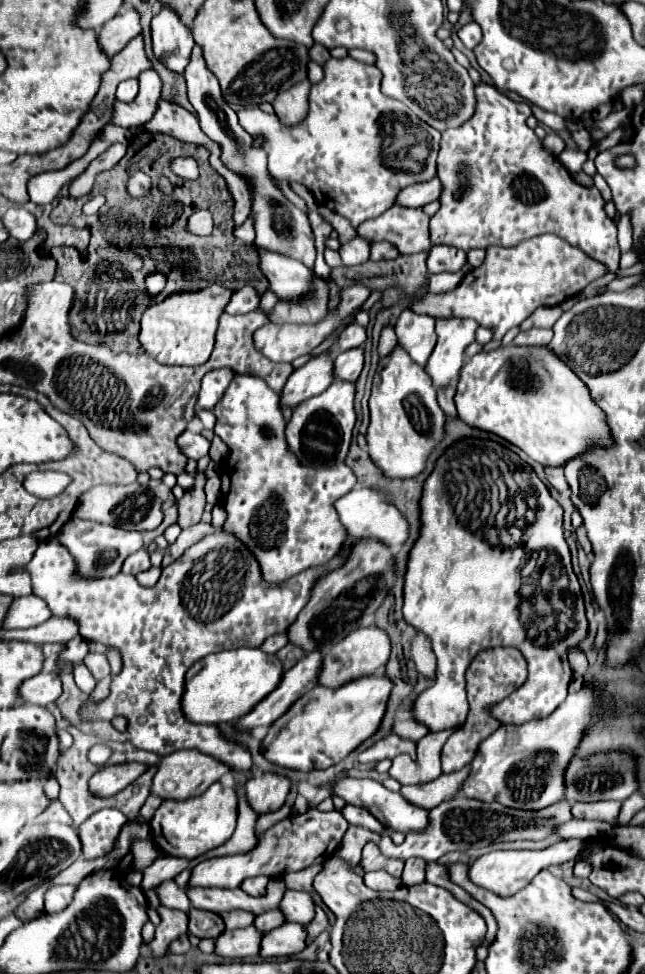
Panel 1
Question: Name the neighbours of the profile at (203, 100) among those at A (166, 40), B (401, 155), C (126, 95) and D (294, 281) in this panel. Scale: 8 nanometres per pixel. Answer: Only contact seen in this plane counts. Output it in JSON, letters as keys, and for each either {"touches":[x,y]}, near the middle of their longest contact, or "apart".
{"A":{"touches":[189,60]},"B":{"touches":[267,164]},"C":"apart","D":{"touches":[286,255]}}

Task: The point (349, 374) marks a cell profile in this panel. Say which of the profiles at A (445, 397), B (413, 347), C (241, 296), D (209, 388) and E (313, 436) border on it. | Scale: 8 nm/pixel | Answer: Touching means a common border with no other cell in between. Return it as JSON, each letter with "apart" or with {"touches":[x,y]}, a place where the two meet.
{"A":"apart","B":"apart","C":"apart","D":"apart","E":{"touches":[344,380]}}

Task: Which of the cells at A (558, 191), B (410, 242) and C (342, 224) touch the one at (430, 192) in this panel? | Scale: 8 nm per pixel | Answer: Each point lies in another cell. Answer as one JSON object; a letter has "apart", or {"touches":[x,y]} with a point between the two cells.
{"A":{"touches":[440,187]},"B":{"touches":[408,206]},"C":"apart"}

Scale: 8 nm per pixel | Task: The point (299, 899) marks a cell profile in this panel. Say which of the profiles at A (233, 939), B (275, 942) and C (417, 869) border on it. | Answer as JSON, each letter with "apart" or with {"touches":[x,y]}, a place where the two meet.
{"A":"apart","B":{"touches":[294,922]},"C":"apart"}

